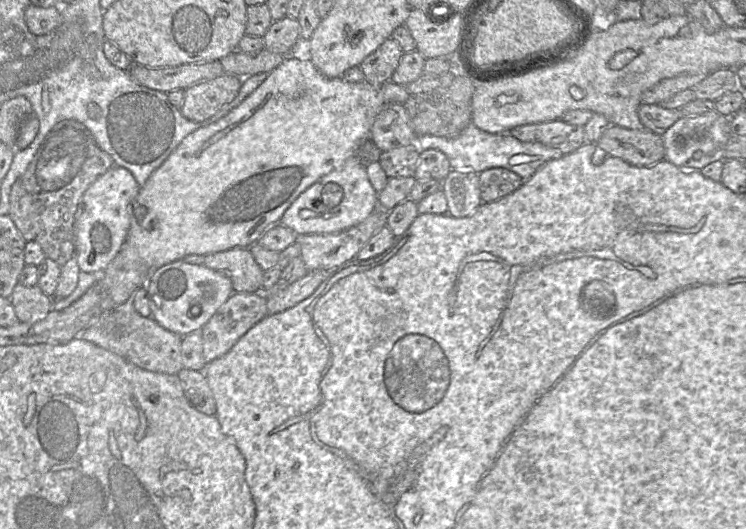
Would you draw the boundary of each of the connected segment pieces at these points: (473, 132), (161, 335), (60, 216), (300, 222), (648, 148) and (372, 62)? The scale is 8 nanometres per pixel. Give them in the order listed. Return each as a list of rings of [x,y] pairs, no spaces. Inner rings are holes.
[[[472,122],[455,138],[433,135],[419,136],[417,146],[419,153],[428,149],[442,151],[447,156],[451,169],[481,173],[490,168],[506,168],[518,174],[523,182],[549,160],[563,156],[559,149],[541,143],[522,142],[509,133],[491,134],[478,129]]]
[[[132,297],[117,308],[102,313],[95,321],[79,331],[75,337],[113,352],[142,369],[157,373],[177,374],[183,369],[182,337],[160,326],[152,317],[141,316],[133,304],[130,304],[131,301]]]
[[[74,119],[53,126],[26,171],[14,182],[9,216],[23,238],[37,242],[46,257],[61,267],[75,255],[75,213],[89,186],[114,166],[88,128]]]
[[[352,156],[341,168],[322,176],[303,191],[279,223],[299,235],[341,232],[361,223],[377,208],[378,193],[369,181],[366,167],[357,156]]]
[[[610,125],[595,143],[598,152],[618,158],[633,166],[651,166],[665,159],[665,147],[660,135],[650,130],[632,130],[617,125]]]
[[[394,39],[385,40],[359,66],[364,73],[364,81],[374,87],[380,87],[391,81],[403,54],[404,52]]]

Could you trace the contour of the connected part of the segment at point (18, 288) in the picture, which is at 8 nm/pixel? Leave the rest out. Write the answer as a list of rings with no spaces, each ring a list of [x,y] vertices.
[[[16,284],[10,296],[20,322],[34,323],[42,320],[53,309],[53,297],[46,295],[38,285]]]

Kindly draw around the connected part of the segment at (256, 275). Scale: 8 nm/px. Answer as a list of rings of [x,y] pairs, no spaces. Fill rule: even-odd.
[[[248,247],[205,255],[203,265],[225,273],[232,281],[234,292],[261,292],[264,271]]]

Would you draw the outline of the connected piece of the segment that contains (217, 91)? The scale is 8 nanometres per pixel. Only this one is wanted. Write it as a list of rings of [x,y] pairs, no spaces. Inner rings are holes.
[[[223,74],[186,88],[181,113],[193,122],[210,118],[237,96],[242,81],[239,76]]]

